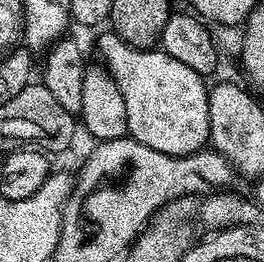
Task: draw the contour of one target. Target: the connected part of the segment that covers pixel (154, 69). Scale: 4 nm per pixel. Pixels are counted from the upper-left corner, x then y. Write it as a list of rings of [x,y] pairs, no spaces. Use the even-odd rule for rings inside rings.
[[[107,33],[96,42],[97,48],[100,49],[99,61],[116,81],[118,88],[122,88],[122,100],[126,100],[128,134],[144,144],[146,148],[154,148],[170,156],[180,156],[205,149],[209,145],[208,133],[210,132],[210,104],[208,103],[210,86],[209,83],[204,83],[207,82],[205,75],[194,72],[194,68],[186,68],[186,64],[174,60],[174,56],[170,56],[162,49],[139,50],[126,44],[126,40],[122,40],[116,33]]]

